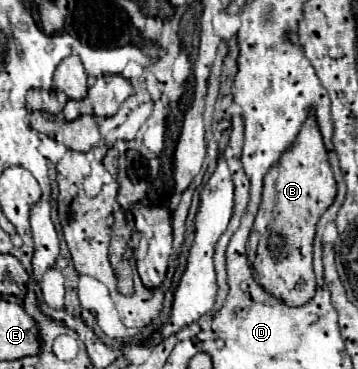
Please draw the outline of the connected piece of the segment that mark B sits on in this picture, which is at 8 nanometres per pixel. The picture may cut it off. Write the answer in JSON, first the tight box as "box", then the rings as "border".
{"box":[252,116,336,306],"border":[[[314,116],[302,124],[296,142],[280,156],[264,176],[262,202],[252,230],[260,234],[256,260],[252,262],[254,280],[272,296],[288,306],[306,304],[316,292],[312,248],[316,224],[336,198],[336,180],[322,142],[322,132]]]}

